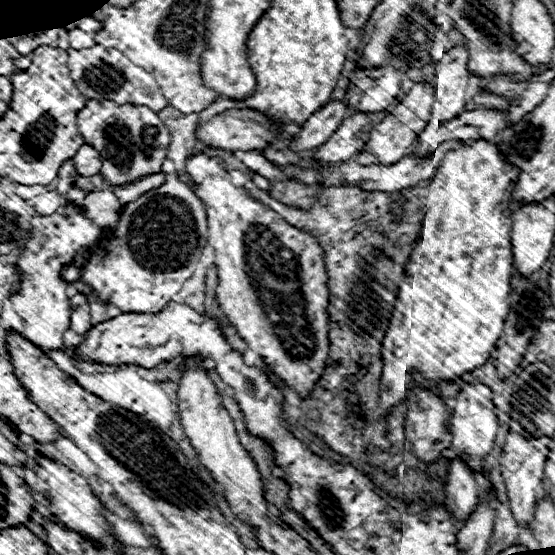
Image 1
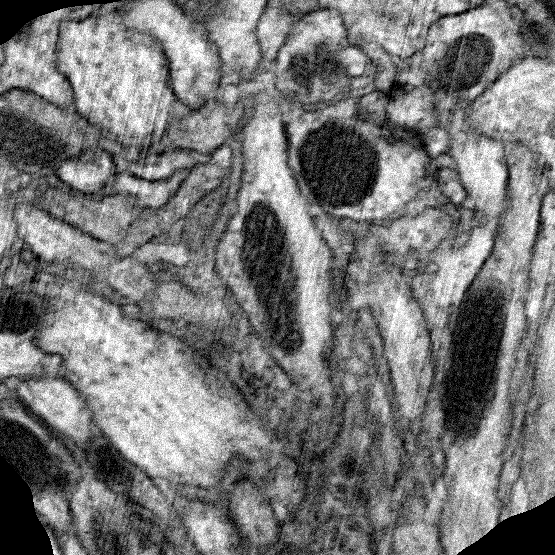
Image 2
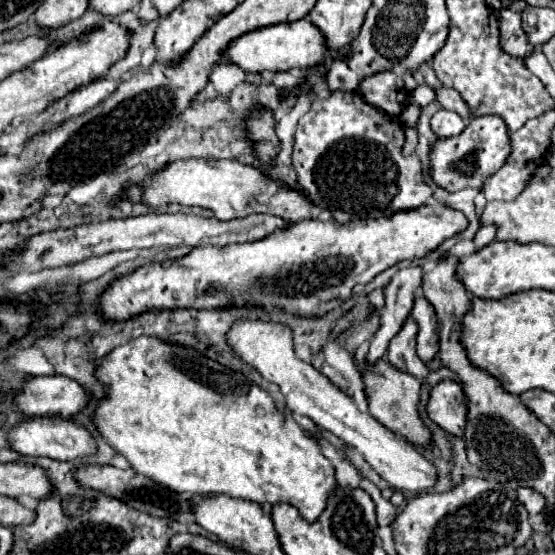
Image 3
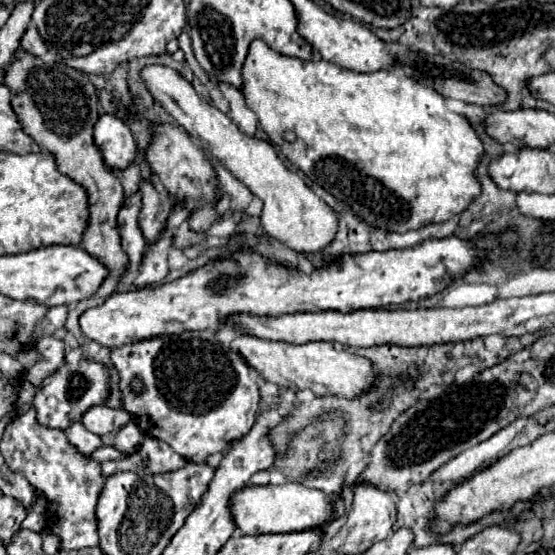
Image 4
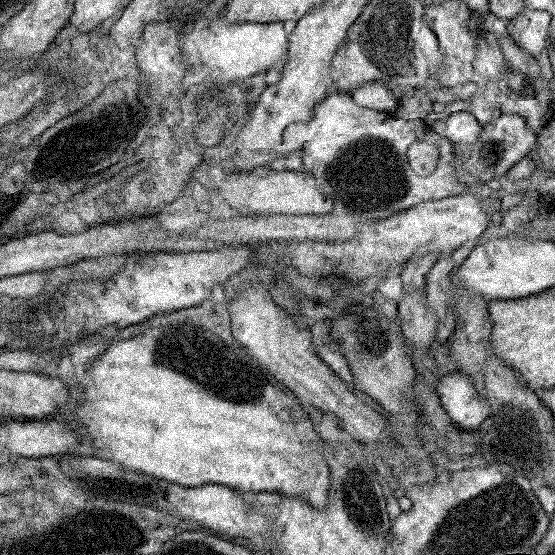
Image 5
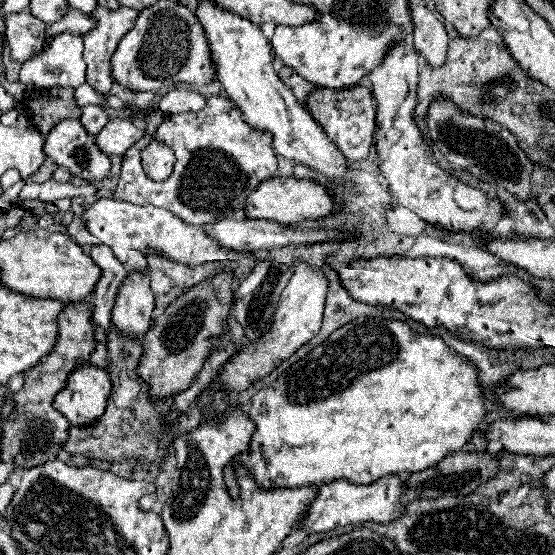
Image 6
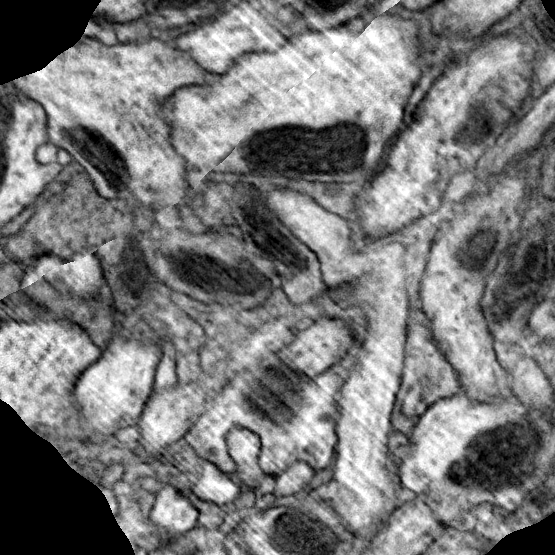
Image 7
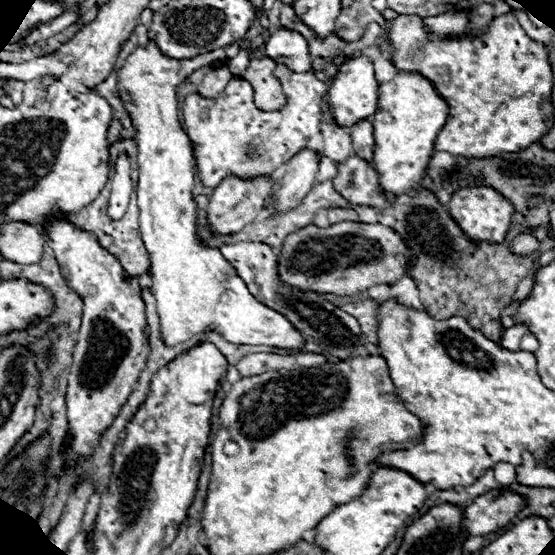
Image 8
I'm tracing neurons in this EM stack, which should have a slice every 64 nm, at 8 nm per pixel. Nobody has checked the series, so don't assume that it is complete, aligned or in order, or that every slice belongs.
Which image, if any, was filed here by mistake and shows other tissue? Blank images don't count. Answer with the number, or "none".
none

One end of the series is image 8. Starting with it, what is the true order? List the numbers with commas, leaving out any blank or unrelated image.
8, 7, 6, 5, 4, 3, 2, 1

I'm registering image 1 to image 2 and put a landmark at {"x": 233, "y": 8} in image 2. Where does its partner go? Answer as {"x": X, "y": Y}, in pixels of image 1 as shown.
{"x": 161, "y": 45}

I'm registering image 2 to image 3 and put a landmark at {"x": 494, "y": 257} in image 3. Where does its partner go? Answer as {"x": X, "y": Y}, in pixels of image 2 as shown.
{"x": 208, "y": 71}

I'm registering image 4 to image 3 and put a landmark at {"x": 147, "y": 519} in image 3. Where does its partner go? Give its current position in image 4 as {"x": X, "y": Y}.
{"x": 420, "y": 43}

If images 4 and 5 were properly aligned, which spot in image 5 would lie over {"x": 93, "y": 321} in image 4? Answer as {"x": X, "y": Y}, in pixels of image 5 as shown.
{"x": 472, "y": 223}

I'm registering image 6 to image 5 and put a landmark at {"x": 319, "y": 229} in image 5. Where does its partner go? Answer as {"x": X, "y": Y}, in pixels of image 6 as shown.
{"x": 262, "y": 235}

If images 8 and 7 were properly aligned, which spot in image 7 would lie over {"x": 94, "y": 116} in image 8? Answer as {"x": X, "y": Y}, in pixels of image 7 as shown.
{"x": 417, "y": 476}

